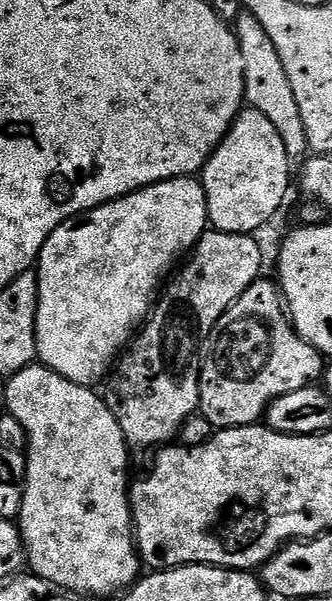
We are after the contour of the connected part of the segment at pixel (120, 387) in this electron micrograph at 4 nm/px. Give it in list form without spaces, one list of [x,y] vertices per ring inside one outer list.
[[[213,229],[205,232],[187,259],[188,267],[171,279],[172,287],[170,282],[126,353],[115,363],[107,379],[106,401],[129,443],[141,442],[144,446],[156,447],[171,443],[179,435],[184,421],[197,413],[200,404],[202,338],[196,334],[211,334],[220,317],[244,295],[246,288],[261,277],[260,265],[264,262],[264,254],[256,240],[250,234],[227,234]]]

